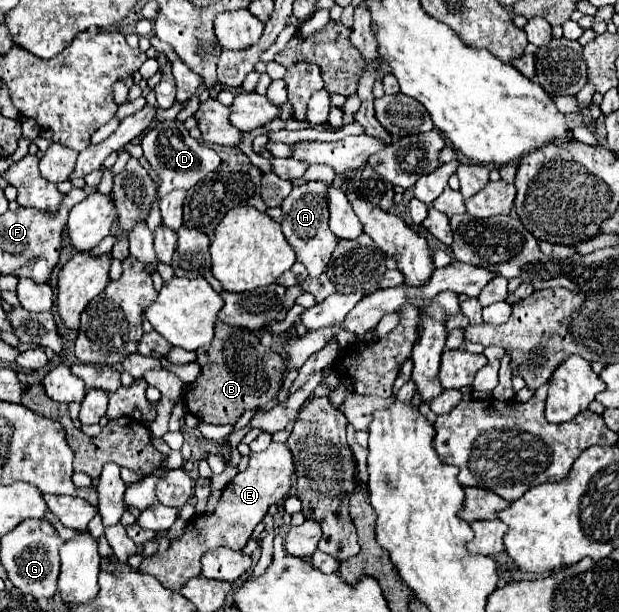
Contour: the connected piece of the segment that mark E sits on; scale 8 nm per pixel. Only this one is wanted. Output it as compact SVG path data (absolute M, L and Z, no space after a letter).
M270 443L266 451L252 453L248 469L240 471L222 489L216 509L212 513L194 515L186 523L184 533L176 537L164 553L144 557L146 561L140 563L138 571L154 575L170 591L180 591L188 579L200 575L200 557L206 551L214 547L230 547L234 551L240 551L248 543L254 527L264 519L270 503L282 501L286 493L292 489L292 479L294 479L292 475L294 475L294 463L292 463L290 449L284 443Z

